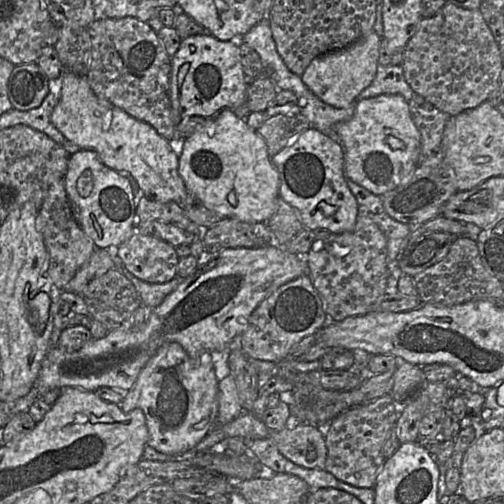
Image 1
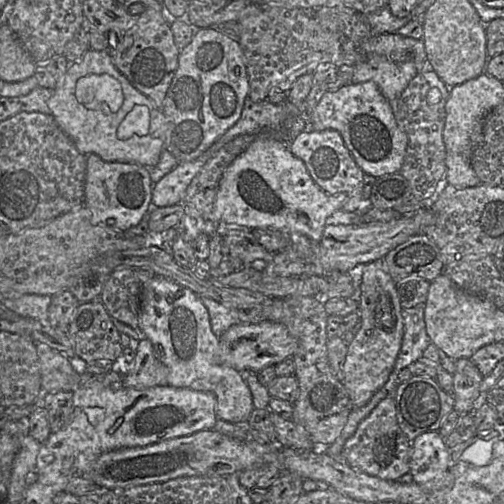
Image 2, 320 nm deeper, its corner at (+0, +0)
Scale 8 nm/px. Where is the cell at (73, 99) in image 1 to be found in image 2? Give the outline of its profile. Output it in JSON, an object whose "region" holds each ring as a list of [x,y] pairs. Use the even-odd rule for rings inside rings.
{"region":[[[89,49],[81,59],[71,62],[62,86],[48,100],[55,122],[83,155],[94,154],[107,162],[135,163],[146,168],[155,166],[164,149],[167,119],[145,95],[140,93],[116,68],[109,51]]]}

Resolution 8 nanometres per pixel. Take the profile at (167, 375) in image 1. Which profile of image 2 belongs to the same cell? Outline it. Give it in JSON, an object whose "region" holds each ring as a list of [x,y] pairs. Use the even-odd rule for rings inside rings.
{"region":[[[154,275],[142,284],[140,331],[149,339],[157,359],[168,369],[167,385],[211,392],[216,397],[216,416],[230,422],[246,422],[254,410],[251,391],[241,373],[219,363],[219,337],[211,329],[209,313],[192,290]]]}

